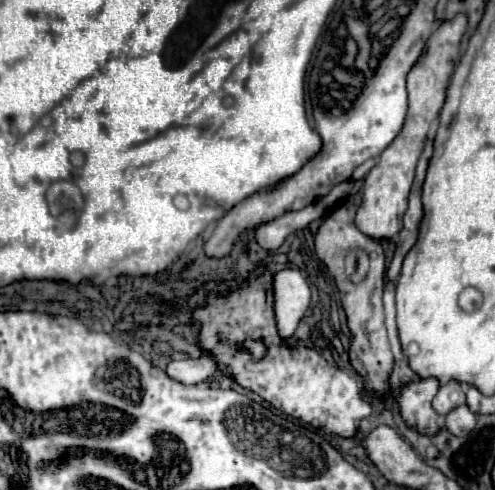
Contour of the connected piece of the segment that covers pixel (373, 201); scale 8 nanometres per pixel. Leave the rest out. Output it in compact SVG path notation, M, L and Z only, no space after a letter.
M456 14L452 20L442 22L440 28L430 36L420 60L408 72L408 78L406 78L406 88L408 88L406 122L404 122L400 134L392 140L392 144L380 154L376 166L368 172L368 176L364 180L364 188L362 188L362 204L356 212L356 226L372 238L392 238L402 228L402 216L408 208L408 192L410 192L410 186L414 180L416 162L422 154L430 124L434 122L434 118L438 116L438 112L444 104L446 86L448 86L450 74L454 70L454 64L460 56L460 40L462 40L462 34L466 32L466 26L468 26L466 14Z

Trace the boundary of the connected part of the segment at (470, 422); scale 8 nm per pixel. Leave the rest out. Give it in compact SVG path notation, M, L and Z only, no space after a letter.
M460 406L446 416L446 430L454 436L464 436L464 432L472 432L476 426L476 416L468 410L468 406Z

